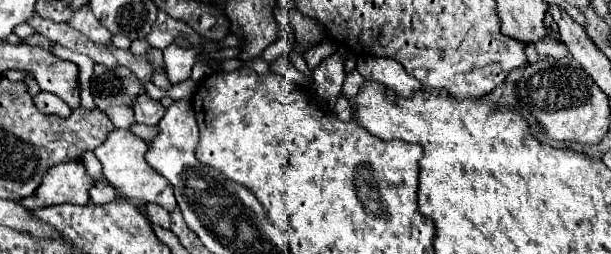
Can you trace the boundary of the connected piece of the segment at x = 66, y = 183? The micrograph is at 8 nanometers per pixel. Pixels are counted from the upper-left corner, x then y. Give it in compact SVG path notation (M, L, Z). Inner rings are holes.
M66 161L48 169L36 193L32 193L32 197L25 198L19 203L28 210L60 203L86 205L86 201L90 199L88 193L92 189L92 183L92 177L88 177L80 161Z

